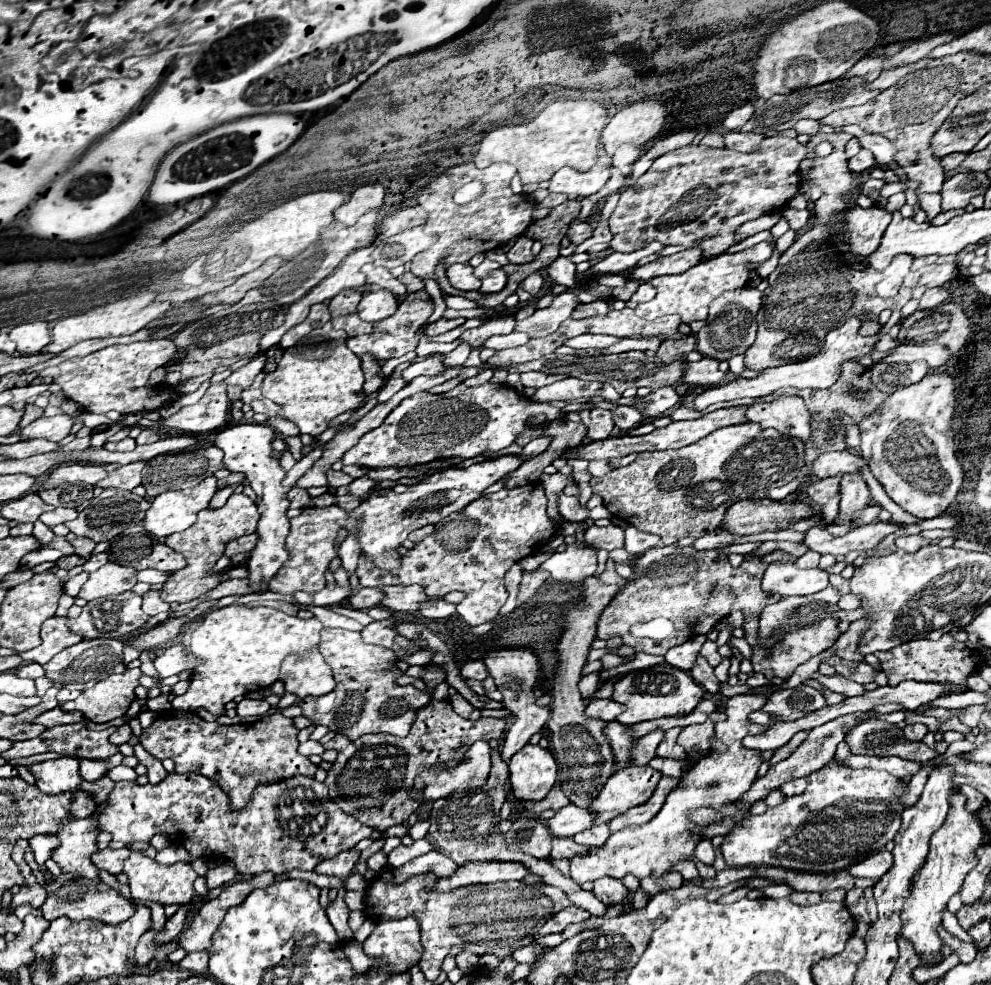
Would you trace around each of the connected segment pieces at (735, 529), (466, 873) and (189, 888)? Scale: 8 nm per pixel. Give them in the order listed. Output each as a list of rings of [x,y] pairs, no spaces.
[[[746,499],[728,507],[718,529],[734,535],[776,531],[810,517],[812,509],[804,503],[780,503],[772,499]]]
[[[482,861],[482,863],[466,863],[452,877],[442,877],[436,883],[438,891],[452,891],[466,885],[486,885],[496,881],[522,881],[530,875],[528,867],[516,861]]]
[[[134,849],[130,857],[124,861],[124,873],[128,877],[128,885],[132,891],[132,899],[142,903],[142,901],[154,901],[162,907],[166,905],[188,905],[196,891],[194,891],[194,881],[196,875],[191,867],[191,862],[176,862],[174,865],[160,865],[156,859],[144,855],[142,849]]]

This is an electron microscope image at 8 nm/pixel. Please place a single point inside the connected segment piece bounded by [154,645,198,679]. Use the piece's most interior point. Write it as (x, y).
(174, 660)

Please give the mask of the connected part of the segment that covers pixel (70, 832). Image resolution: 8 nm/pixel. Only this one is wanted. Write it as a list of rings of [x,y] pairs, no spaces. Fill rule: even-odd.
[[[90,817],[62,823],[54,833],[60,845],[52,851],[52,859],[62,867],[64,873],[100,883],[100,869],[90,861],[90,855],[96,851],[96,835],[98,827],[92,825]]]

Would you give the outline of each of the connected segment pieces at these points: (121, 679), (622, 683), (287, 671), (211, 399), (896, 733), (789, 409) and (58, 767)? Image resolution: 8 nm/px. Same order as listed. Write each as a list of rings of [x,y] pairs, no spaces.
[[[128,669],[122,675],[110,675],[96,683],[92,689],[80,693],[78,699],[60,705],[62,711],[80,711],[84,719],[92,723],[110,723],[122,717],[130,703],[136,699],[134,689],[138,687],[140,669]]]
[[[668,663],[654,665],[644,671],[626,673],[614,683],[614,691],[612,691],[612,699],[616,703],[626,705],[626,711],[616,717],[616,721],[622,725],[636,725],[636,723],[652,721],[660,717],[688,715],[702,701],[702,697],[704,697],[704,689],[692,679],[692,675]]]
[[[314,651],[308,659],[288,657],[280,669],[280,681],[284,683],[286,691],[298,699],[326,695],[336,685],[330,667],[318,651]]]
[[[222,383],[212,385],[206,395],[190,407],[182,407],[176,415],[166,419],[166,425],[172,429],[180,429],[184,433],[202,435],[210,431],[218,431],[228,421],[226,415],[226,387]]]
[[[872,719],[864,721],[862,725],[856,725],[852,733],[846,735],[846,743],[850,745],[854,755],[896,755],[916,763],[926,763],[936,757],[934,749],[920,741],[906,741],[898,725],[892,725],[882,719]]]
[[[780,396],[774,403],[754,403],[748,407],[748,421],[760,423],[764,429],[774,427],[786,437],[796,437],[802,443],[810,441],[810,411],[796,396]]]
[[[60,757],[54,761],[44,761],[28,767],[36,777],[36,785],[44,793],[64,793],[74,791],[84,781],[78,771],[78,759]]]

